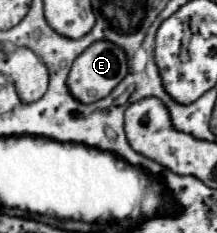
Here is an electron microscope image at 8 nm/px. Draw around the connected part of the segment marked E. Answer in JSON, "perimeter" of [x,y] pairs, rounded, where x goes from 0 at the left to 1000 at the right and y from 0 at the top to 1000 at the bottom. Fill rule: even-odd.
{"perimeter":[[[438,176],[336,262],[309,365],[336,399],[336,416],[364,425],[373,442],[438,442],[456,425],[493,416],[576,339],[585,313],[594,313],[594,279],[585,279],[576,219],[539,193],[521,193],[512,176]]]}

